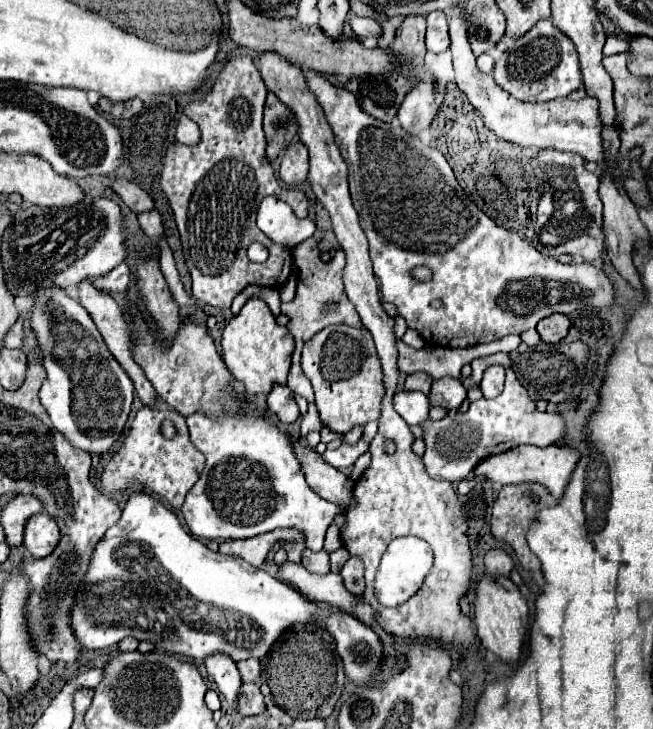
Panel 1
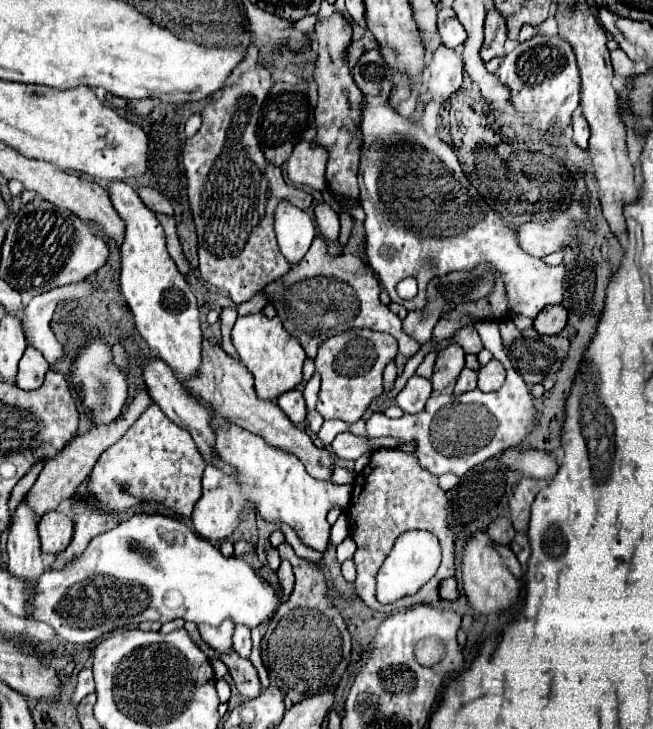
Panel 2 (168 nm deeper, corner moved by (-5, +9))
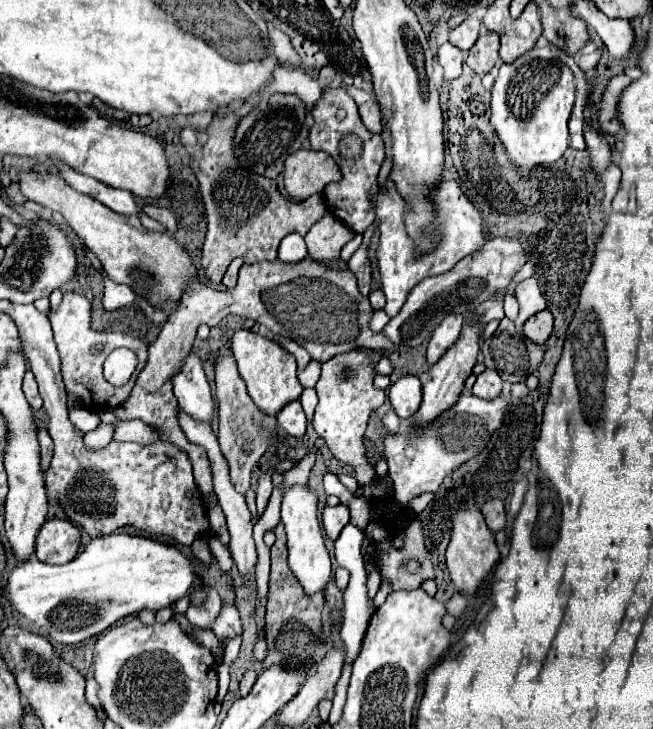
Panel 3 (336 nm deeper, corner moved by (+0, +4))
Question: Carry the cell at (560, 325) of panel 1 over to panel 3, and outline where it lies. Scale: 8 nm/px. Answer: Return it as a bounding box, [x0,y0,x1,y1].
[524,309,552,345]

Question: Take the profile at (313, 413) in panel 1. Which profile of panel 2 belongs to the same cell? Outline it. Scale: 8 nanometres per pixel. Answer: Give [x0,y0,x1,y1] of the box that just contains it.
[303,374,319,410]

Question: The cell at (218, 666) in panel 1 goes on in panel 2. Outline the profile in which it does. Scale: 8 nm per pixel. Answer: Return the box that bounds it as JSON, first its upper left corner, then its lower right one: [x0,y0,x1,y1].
[199,622,235,654]

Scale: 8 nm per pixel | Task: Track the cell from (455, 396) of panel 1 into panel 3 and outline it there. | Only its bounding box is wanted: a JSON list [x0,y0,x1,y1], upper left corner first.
[428,311,464,365]

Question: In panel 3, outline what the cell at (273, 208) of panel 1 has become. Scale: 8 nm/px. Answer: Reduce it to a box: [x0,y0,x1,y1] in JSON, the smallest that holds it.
[278,235,308,263]

